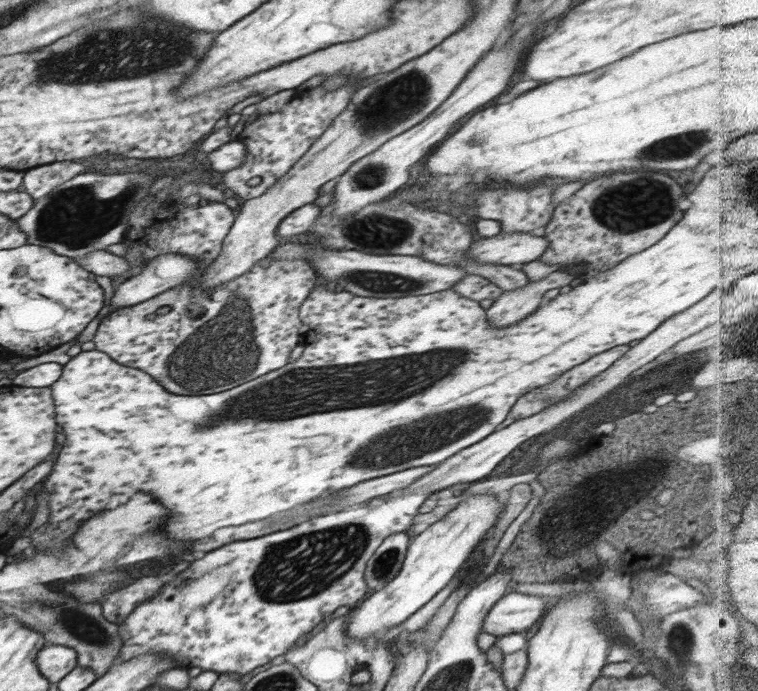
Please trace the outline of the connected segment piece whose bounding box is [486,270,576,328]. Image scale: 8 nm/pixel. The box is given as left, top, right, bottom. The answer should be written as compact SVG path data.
M557 270L540 281L528 280L526 287L502 292L494 304L486 310L490 324L502 328L524 320L540 306L544 292L552 288L562 288L572 280L576 282L575 278L576 275L572 276L572 272Z

